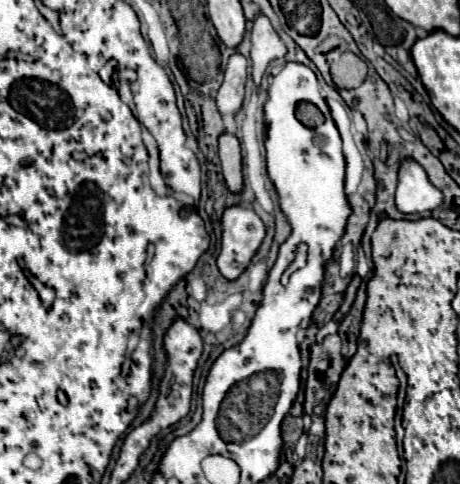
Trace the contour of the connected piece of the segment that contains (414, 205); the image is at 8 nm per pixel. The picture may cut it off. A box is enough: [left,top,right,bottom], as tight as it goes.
[395,160,443,214]

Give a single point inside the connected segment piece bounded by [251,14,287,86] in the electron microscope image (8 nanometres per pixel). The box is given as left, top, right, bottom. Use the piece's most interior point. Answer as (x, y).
(265, 44)

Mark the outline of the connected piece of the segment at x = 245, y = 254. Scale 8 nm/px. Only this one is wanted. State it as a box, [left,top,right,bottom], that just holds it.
[217,206,265,280]

